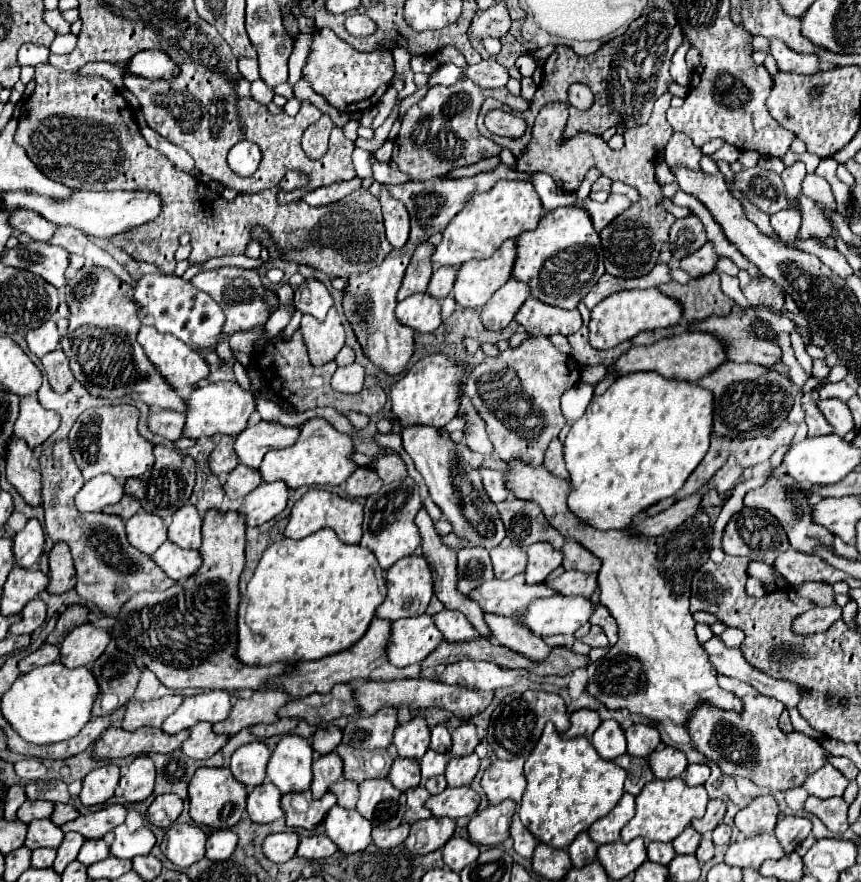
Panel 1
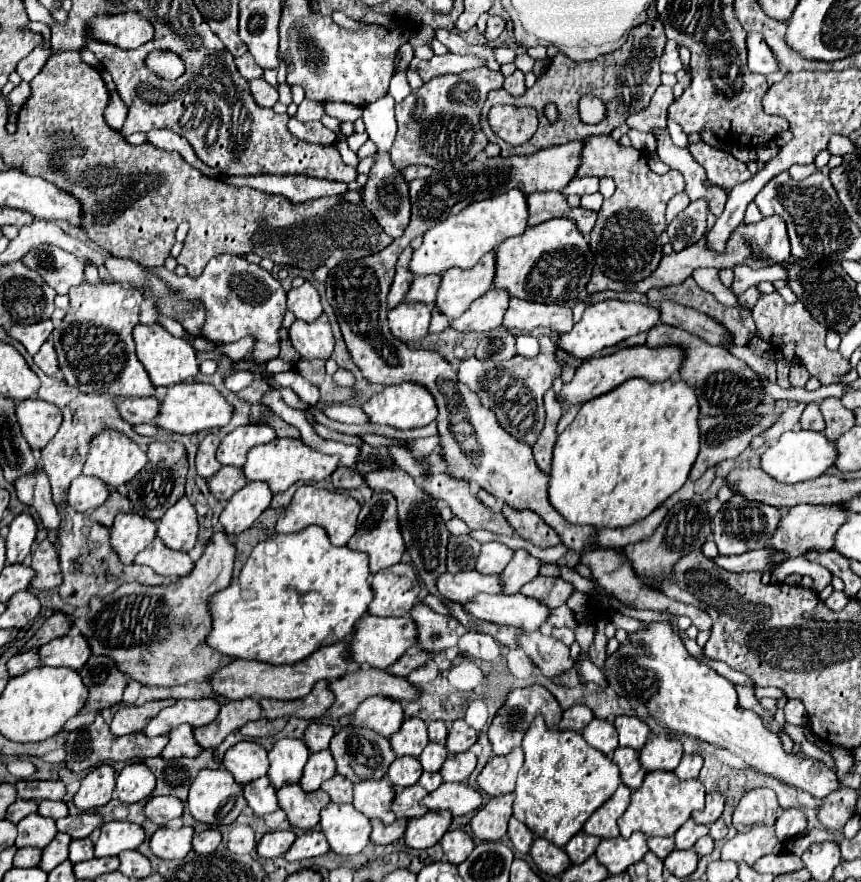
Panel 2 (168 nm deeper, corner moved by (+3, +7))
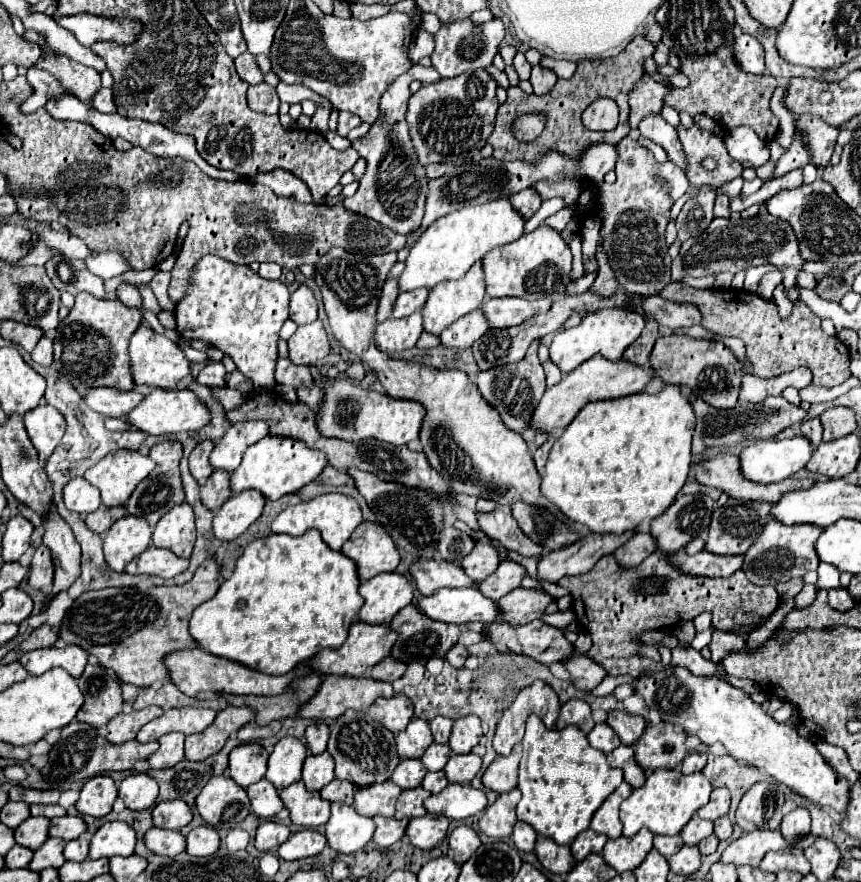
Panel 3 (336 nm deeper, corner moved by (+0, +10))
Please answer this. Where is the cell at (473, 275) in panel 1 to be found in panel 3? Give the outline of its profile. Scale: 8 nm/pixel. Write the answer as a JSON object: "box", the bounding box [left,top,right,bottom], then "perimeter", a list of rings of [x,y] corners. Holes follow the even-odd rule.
{"box":[423,261,485,335],"perimeter":[[[477,261],[463,279],[441,281],[431,289],[423,307],[423,327],[429,333],[439,335],[459,317],[481,307],[485,299],[485,279],[481,261]]]}

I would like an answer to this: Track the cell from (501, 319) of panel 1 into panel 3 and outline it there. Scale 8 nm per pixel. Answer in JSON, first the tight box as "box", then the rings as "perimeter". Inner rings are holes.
{"box":[441,309,489,349],"perimeter":[[[475,309],[467,313],[465,317],[457,319],[453,325],[449,325],[449,329],[443,331],[441,345],[455,347],[455,349],[471,347],[487,329],[489,329],[487,317],[483,315],[483,311]]]}

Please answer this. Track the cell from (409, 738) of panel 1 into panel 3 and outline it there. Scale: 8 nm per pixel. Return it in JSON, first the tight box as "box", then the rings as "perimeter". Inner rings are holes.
{"box":[397,719,433,759],"perimeter":[[[411,719],[407,729],[403,729],[397,737],[397,753],[401,759],[419,759],[425,749],[433,743],[429,723],[423,719]]]}

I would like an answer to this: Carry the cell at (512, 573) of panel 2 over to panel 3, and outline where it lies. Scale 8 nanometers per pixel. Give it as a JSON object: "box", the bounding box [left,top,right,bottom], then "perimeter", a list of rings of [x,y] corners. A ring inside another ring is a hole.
{"box":[481,561,527,601],"perimeter":[[[501,561],[497,571],[481,583],[481,593],[499,601],[503,595],[517,589],[527,575],[527,569],[515,561]]]}

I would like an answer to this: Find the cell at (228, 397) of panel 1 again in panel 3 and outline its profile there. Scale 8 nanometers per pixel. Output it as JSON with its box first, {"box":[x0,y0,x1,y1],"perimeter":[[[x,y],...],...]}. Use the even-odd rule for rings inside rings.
{"box":[127,389,211,435],"perimeter":[[[153,389],[145,401],[133,409],[133,413],[127,415],[131,425],[137,429],[149,433],[149,435],[167,435],[167,433],[179,433],[179,431],[197,431],[209,425],[211,413],[207,405],[189,389]]]}

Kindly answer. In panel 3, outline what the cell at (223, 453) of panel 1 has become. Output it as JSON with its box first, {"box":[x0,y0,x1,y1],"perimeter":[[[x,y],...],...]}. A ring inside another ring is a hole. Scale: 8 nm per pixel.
{"box":[189,439,215,483],"perimeter":[[[205,439],[189,455],[189,471],[199,483],[205,483],[205,479],[213,473],[213,467],[209,463],[209,453],[213,451],[213,447],[215,447],[215,443]]]}

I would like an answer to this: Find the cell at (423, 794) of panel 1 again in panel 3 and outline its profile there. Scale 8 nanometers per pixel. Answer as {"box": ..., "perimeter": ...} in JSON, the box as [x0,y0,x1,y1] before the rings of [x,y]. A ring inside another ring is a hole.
{"box":[395,787,431,819],"perimeter":[[[423,787],[419,789],[407,789],[399,795],[397,799],[397,813],[395,813],[395,819],[413,819],[413,817],[421,817],[427,813],[423,801],[429,797],[431,793],[425,791]]]}

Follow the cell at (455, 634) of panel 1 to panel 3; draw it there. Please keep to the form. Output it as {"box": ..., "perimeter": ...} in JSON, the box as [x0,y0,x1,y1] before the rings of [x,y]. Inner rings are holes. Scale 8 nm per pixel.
{"box":[389,605,461,665],"perimeter":[[[407,605],[405,609],[401,609],[393,617],[393,621],[389,625],[395,631],[399,631],[399,639],[393,645],[393,649],[391,649],[391,657],[395,657],[399,661],[405,661],[405,663],[419,661],[419,663],[425,665],[427,659],[431,659],[431,657],[445,657],[445,653],[457,643],[459,633],[461,633],[459,625],[449,625],[449,623],[443,623],[443,621],[433,621],[433,619],[425,617],[425,613],[415,609],[415,605]]]}

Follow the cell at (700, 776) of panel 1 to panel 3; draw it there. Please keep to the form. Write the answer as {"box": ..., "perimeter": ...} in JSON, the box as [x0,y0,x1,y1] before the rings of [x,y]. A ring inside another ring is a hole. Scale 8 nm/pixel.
{"box":[681,751,707,775],"perimeter":[[[693,751],[693,753],[689,753],[689,755],[683,759],[681,771],[683,771],[685,775],[689,775],[689,773],[695,773],[695,771],[701,771],[701,769],[705,767],[705,763],[707,763],[707,753],[697,753],[697,751]]]}

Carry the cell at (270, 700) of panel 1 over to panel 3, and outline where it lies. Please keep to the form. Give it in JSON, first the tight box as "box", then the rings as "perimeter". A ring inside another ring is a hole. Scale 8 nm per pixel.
{"box":[185,707,255,761],"perimeter":[[[225,707],[217,713],[215,721],[201,733],[193,733],[185,739],[185,759],[201,761],[213,753],[219,753],[231,733],[239,731],[243,725],[255,719],[253,709],[243,707]]]}

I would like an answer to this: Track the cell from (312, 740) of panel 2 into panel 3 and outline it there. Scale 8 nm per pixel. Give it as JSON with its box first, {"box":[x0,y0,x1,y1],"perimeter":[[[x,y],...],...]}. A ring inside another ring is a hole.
{"box":[305,721,329,755],"perimeter":[[[319,721],[319,723],[313,723],[307,727],[305,731],[305,739],[307,739],[307,747],[313,755],[319,755],[327,749],[327,741],[329,741],[329,727]]]}

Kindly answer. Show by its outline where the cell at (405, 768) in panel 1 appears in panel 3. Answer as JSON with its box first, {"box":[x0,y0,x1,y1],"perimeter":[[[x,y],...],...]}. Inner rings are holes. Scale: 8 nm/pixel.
{"box":[391,759,427,789],"perimeter":[[[403,759],[395,767],[395,771],[391,775],[391,781],[395,785],[399,785],[401,789],[413,789],[413,787],[421,785],[425,773],[427,773],[427,769],[421,763],[421,759]]]}

